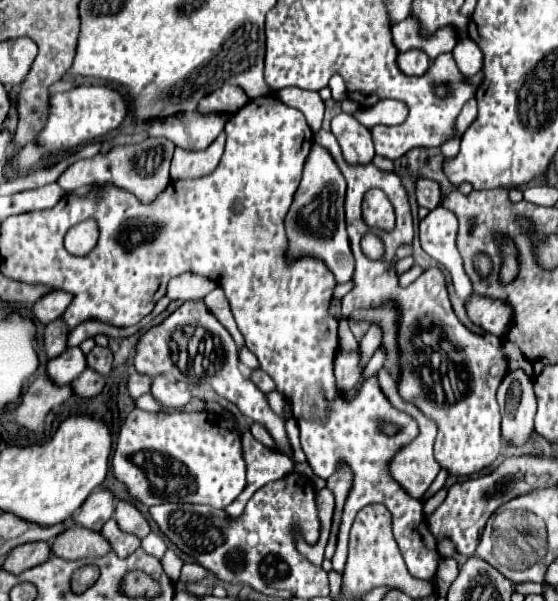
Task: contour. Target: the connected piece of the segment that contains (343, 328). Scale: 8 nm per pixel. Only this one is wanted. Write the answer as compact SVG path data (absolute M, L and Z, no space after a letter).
M347 319L339 321L338 326L339 346L342 350L353 351L358 349L359 342L354 337L350 330L349 322Z

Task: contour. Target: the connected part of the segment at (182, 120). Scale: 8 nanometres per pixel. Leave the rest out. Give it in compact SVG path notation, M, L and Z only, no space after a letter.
M182 112L170 118L154 120L148 128L148 136L166 136L184 150L206 150L218 134L224 130L224 114L202 116L198 112Z

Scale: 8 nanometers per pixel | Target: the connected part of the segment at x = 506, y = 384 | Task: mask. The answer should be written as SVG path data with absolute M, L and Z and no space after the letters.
M524 370L510 372L498 388L498 404L502 414L502 440L522 446L534 432L536 396L532 380Z

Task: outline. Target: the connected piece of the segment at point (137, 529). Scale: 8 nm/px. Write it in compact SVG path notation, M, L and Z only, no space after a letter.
M118 502L116 512L114 512L114 520L122 528L122 532L130 532L138 538L144 538L150 534L150 526L148 526L146 518L130 502Z

